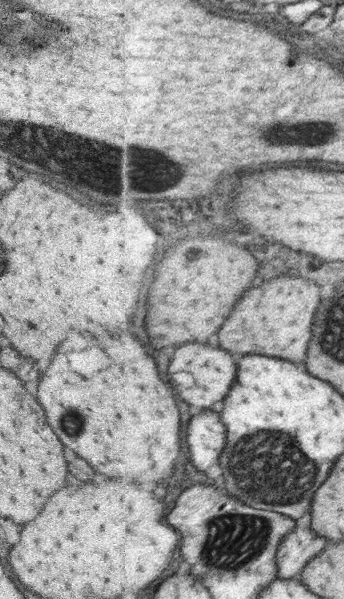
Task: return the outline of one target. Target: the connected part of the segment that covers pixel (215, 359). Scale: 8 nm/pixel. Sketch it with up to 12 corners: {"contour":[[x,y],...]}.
{"contour":[[187,343],[169,375],[183,399],[221,409],[239,365],[225,349]]}

